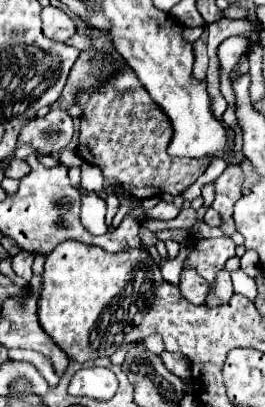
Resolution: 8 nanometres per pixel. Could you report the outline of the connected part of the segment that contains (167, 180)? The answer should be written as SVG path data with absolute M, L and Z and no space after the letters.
M122 69L108 79L96 93L80 95L78 105L82 107L80 143L78 155L82 161L98 165L104 175L104 191L110 195L114 187L124 189L126 195L136 199L160 197L162 193L180 195L190 187L210 165L214 157L206 157L206 163L198 159L178 159L168 155L168 141L172 141L172 125L164 117L160 105L156 105L136 73Z

